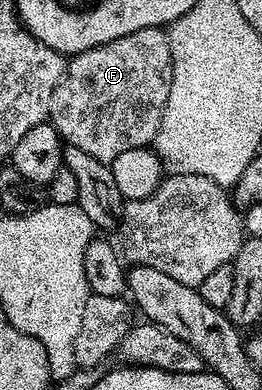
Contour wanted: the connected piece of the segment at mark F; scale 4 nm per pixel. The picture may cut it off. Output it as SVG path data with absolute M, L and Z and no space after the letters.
M162 28L136 30L132 34L124 34L124 38L116 38L116 42L108 42L104 46L84 50L79 56L69 57L66 73L56 90L52 90L48 120L66 144L76 146L84 150L84 154L92 154L92 158L110 164L119 154L124 154L124 150L153 145L164 106L168 102L171 82L169 35Z

